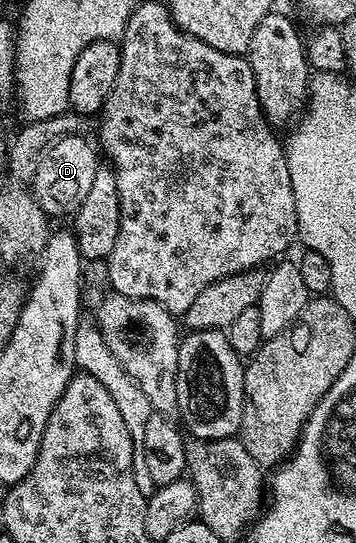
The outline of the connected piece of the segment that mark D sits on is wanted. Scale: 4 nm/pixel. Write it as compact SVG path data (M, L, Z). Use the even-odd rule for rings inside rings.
M85 136L61 137L41 155L37 170L33 172L32 192L40 207L51 218L69 218L75 214L84 201L84 197L91 190L92 181L100 166L100 157L95 146L86 142Z

